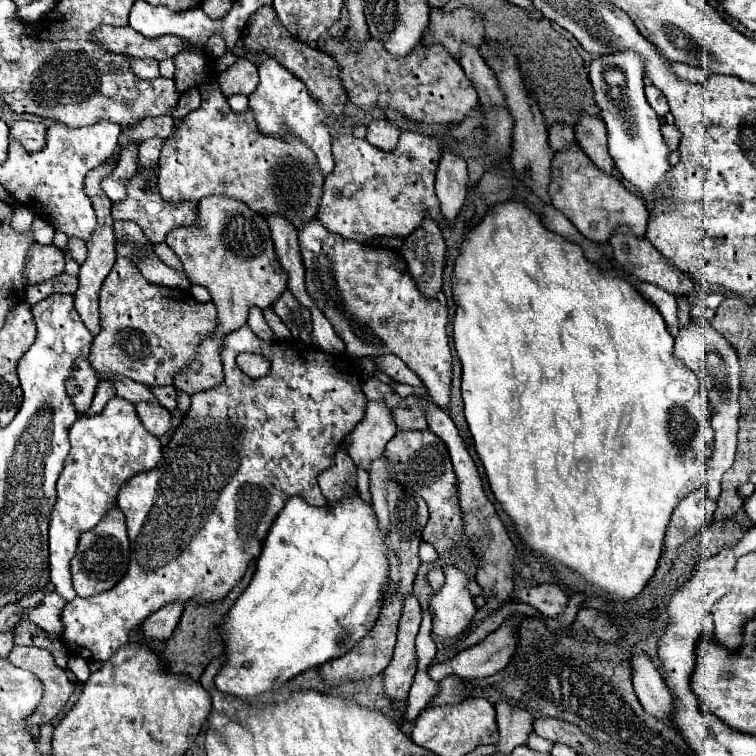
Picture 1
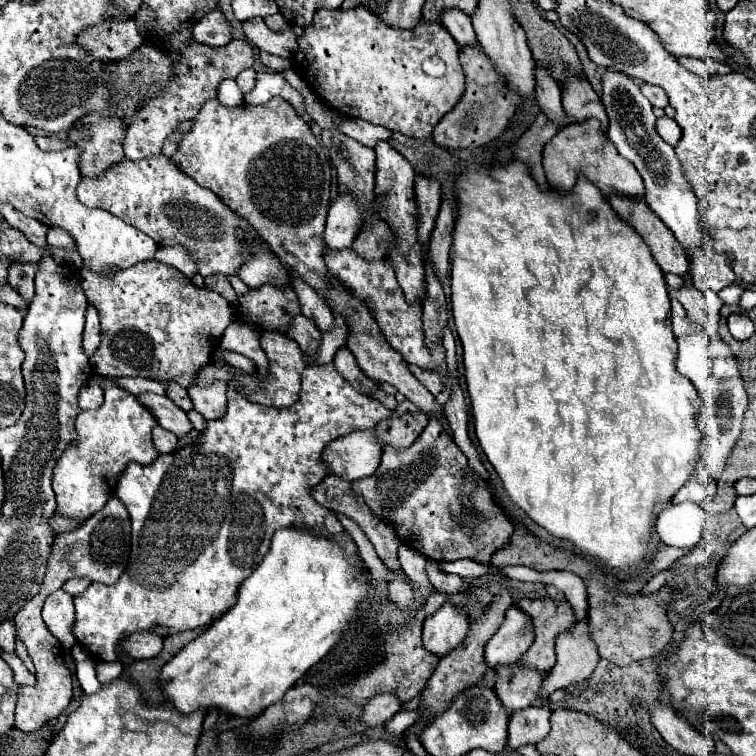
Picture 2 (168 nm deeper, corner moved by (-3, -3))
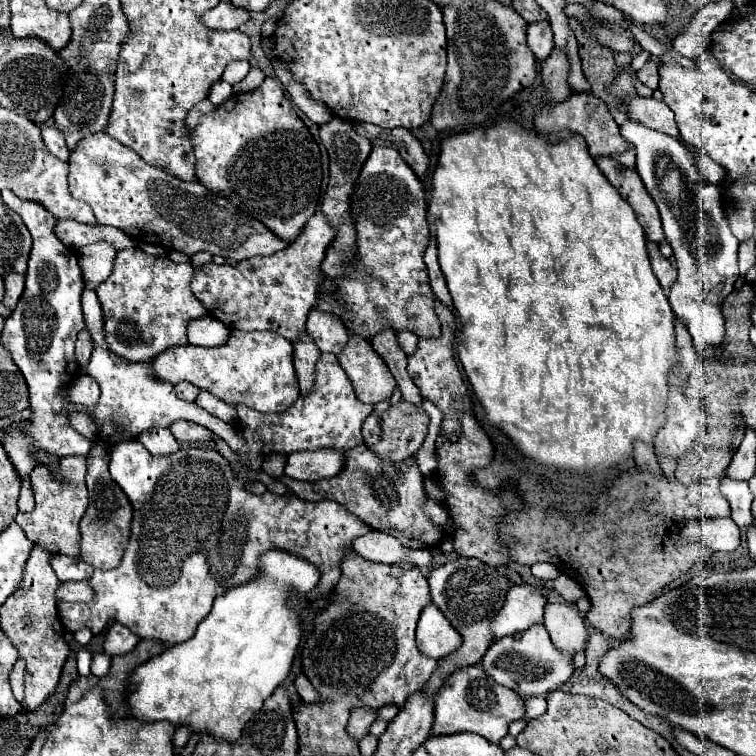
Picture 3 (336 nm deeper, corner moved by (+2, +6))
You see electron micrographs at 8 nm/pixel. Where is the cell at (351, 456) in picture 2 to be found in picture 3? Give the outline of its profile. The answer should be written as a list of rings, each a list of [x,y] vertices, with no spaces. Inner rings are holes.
[[[319,449],[291,453],[285,463],[285,475],[299,481],[319,481],[335,477],[343,467],[343,451]]]

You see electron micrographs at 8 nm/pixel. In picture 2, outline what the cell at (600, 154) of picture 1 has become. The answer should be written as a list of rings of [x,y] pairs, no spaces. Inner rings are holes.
[[[568,78],[568,86],[562,92],[562,104],[568,118],[572,118],[574,122],[596,118],[600,122],[600,128],[604,132],[608,130],[608,118],[600,102],[600,96],[592,90],[586,78]]]

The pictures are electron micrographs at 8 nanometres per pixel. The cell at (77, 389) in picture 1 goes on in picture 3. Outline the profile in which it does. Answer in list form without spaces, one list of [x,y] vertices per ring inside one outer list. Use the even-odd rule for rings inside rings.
[[[89,375],[75,379],[69,389],[69,401],[79,403],[79,405],[87,405],[87,407],[95,405],[99,401],[99,395],[101,395],[99,383]]]

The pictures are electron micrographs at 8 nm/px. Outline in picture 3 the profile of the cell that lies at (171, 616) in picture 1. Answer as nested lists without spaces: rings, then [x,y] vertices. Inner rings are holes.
[[[111,623],[111,627],[105,633],[105,641],[103,641],[103,649],[107,655],[123,655],[127,651],[131,651],[137,645],[139,637],[135,637],[127,627],[119,625],[119,623]]]

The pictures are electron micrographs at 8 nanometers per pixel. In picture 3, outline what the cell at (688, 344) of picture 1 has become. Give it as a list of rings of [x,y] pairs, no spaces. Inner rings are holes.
[[[647,239],[647,251],[649,251],[649,259],[651,259],[651,265],[653,265],[653,273],[655,277],[659,279],[661,287],[671,287],[673,281],[675,281],[675,269],[671,267],[669,259],[665,259],[657,247],[657,243],[649,241]]]

